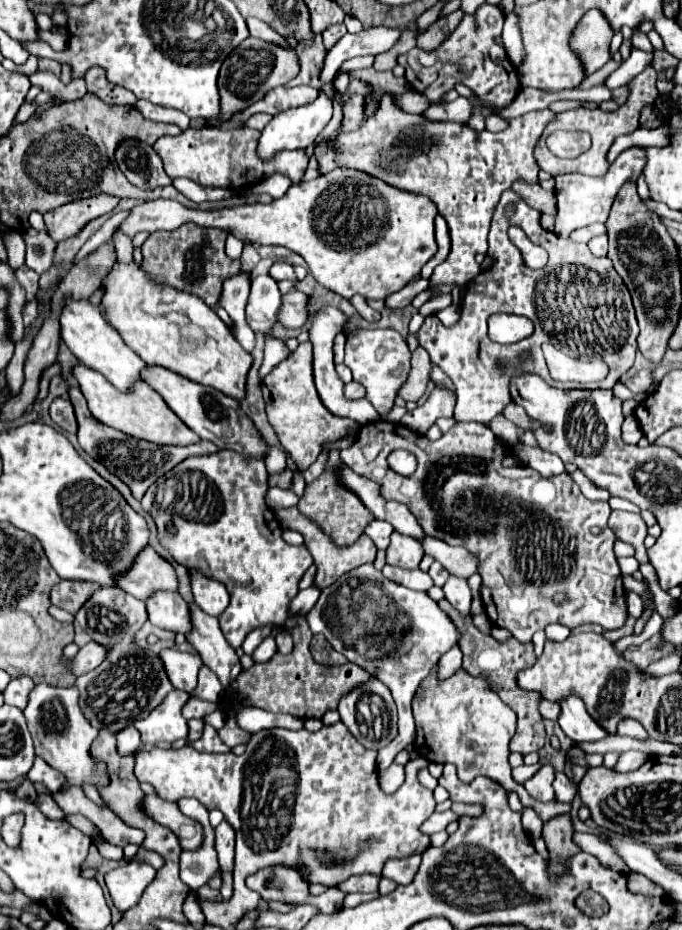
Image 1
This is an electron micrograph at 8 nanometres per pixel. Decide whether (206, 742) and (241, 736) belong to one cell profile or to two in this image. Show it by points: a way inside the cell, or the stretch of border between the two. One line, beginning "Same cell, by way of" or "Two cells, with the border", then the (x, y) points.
Two cells, with the border (218, 731), (220, 739), (231, 749)

